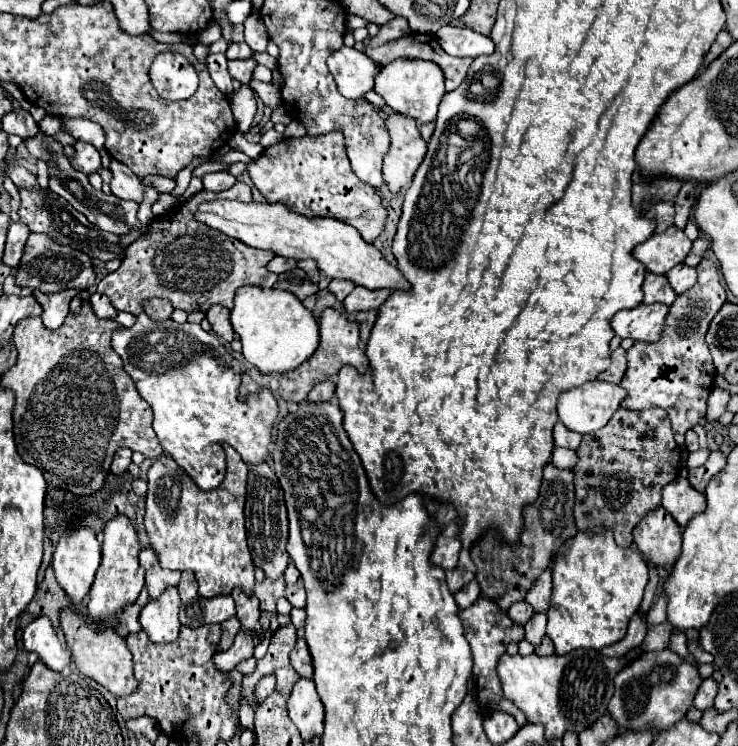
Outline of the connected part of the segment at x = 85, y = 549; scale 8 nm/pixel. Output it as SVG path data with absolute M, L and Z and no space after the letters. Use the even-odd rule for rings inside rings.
M78 528L72 530L70 534L60 536L60 542L54 550L54 558L52 558L52 568L56 574L56 580L60 584L60 588L66 592L66 596L78 604L86 598L86 594L90 592L90 586L94 582L94 574L100 566L100 542L96 540L96 534L90 528Z

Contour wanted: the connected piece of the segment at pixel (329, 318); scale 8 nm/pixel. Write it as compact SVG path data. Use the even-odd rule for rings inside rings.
M328 308L320 318L320 348L312 358L308 358L304 364L300 364L300 368L296 368L296 402L304 402L308 392L316 384L324 380L334 380L342 366L354 366L360 374L366 374L370 364L366 354L360 350L360 330L356 320L350 320L344 314Z

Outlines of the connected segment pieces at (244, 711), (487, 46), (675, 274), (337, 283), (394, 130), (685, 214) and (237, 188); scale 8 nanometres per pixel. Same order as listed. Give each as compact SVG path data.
M240 702L240 724L244 730L254 730L254 710L246 704L246 702Z
M442 26L436 32L440 46L450 54L450 56L482 56L482 54L492 54L494 52L494 42L490 36L476 34L474 30L468 28L458 28L458 26Z
M678 264L666 274L666 278L668 278L672 290L676 294L682 294L684 290L690 290L696 284L696 268L690 268L686 264Z
M332 280L330 282L330 286L328 286L328 290L342 302L346 296L348 296L348 292L354 288L354 284L350 284L350 280Z
M388 116L388 132L392 134L390 152L384 156L384 180L392 194L406 188L422 164L426 142L418 132L418 124L406 116Z
M684 182L684 186L680 188L676 200L674 200L674 208L676 208L676 216L674 216L674 226L678 230L684 230L688 218L690 218L690 210L694 206L694 194L696 194L696 188L694 188L694 182Z
M236 182L232 188L224 190L218 194L224 200L242 200L242 202L252 202L252 192L250 186L246 186L244 182Z

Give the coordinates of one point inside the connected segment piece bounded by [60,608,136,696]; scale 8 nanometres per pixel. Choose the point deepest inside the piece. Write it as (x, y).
(102, 655)

